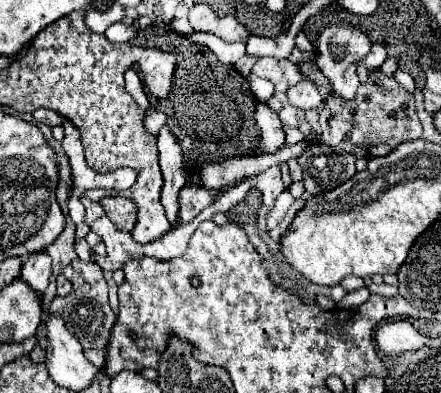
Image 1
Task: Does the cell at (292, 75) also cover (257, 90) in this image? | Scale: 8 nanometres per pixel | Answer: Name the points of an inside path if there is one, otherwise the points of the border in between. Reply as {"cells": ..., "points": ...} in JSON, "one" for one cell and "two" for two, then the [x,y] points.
{"cells":"two","points":[[251,73],[255,74],[256,76],[259,76],[260,78],[265,78],[266,80],[272,82],[275,92]]}

